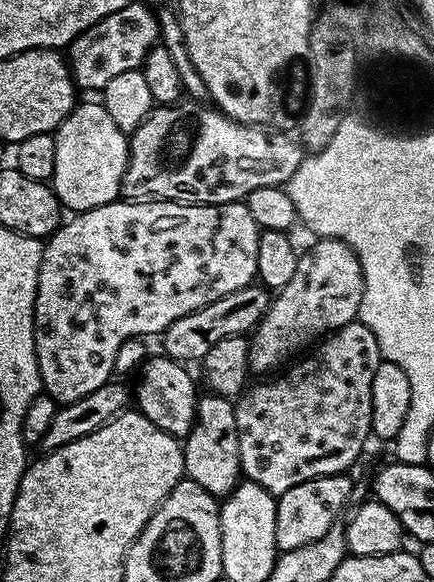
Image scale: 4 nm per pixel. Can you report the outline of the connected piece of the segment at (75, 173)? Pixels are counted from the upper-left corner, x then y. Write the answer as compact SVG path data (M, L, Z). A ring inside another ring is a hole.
M99 101L77 104L54 131L54 137L54 172L50 185L65 211L98 208L121 197L124 173L128 170L129 135L123 134L118 124L110 120L110 112Z

